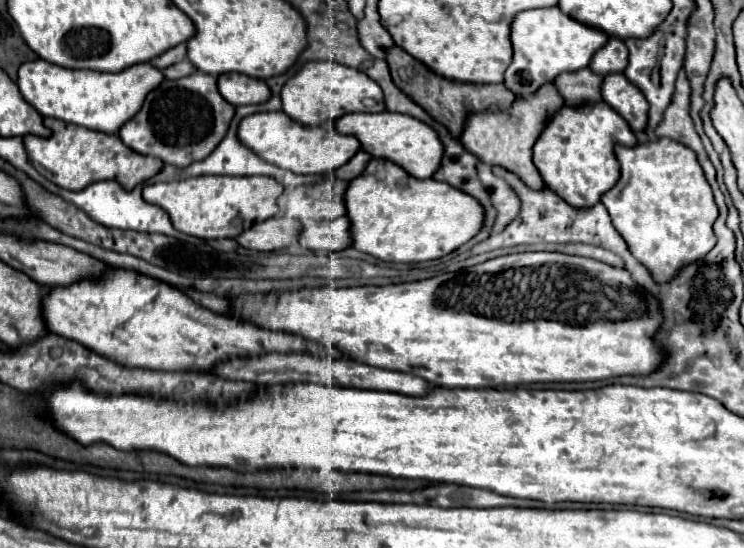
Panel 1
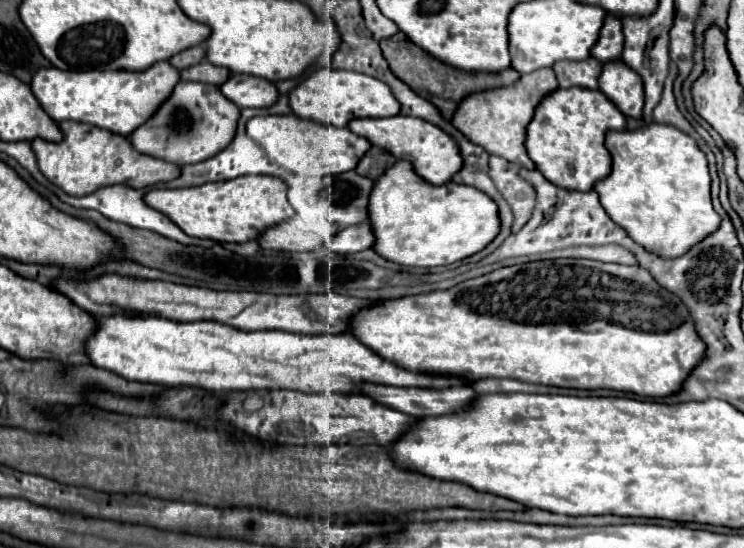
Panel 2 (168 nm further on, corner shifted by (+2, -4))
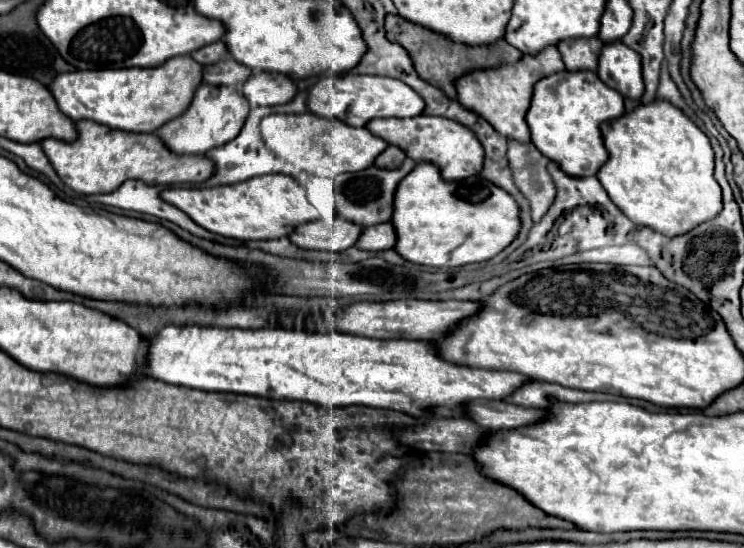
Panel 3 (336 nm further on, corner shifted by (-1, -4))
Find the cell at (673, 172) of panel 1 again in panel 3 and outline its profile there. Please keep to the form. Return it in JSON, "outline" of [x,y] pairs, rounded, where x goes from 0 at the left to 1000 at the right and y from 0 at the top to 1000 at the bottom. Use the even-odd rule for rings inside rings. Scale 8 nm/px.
{"outline":[[[895,184],[858,192],[847,210],[809,224],[806,239],[817,272],[817,294],[801,323],[823,370],[849,407],[895,432],[911,432],[970,385],[954,257],[906,192]]]}

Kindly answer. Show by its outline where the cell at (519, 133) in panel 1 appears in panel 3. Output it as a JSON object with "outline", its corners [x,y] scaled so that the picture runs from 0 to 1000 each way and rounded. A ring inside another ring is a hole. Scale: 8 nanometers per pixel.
{"outline":[[[737,86],[731,100],[704,100],[699,115],[669,122],[669,126],[653,126],[653,130],[637,130],[613,148],[616,162],[616,184],[629,203],[637,203],[648,217],[653,217],[672,246],[683,254],[694,254],[699,261],[712,257],[712,239],[707,228],[707,203],[712,195],[715,162],[720,148],[758,130],[758,115],[753,108],[753,93],[747,86]]]}

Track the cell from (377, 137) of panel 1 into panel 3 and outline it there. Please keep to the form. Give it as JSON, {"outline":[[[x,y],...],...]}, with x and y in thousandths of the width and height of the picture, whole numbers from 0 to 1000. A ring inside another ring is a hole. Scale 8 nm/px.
{"outline":[[[559,210],[551,217],[500,217],[492,235],[519,254],[519,261],[538,268],[551,290],[556,294],[575,294],[586,301],[594,312],[594,327],[599,330],[616,330],[634,319],[642,319],[648,308],[651,272],[645,268],[645,257],[634,246],[634,239],[613,221],[597,217],[597,214],[570,214]]]}

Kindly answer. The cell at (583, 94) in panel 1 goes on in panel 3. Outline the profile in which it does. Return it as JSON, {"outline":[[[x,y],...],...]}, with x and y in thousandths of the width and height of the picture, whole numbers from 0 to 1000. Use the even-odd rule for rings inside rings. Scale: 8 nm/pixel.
{"outline":[[[804,68],[801,71],[766,71],[763,78],[753,78],[750,93],[755,97],[761,130],[801,130],[809,78]]]}

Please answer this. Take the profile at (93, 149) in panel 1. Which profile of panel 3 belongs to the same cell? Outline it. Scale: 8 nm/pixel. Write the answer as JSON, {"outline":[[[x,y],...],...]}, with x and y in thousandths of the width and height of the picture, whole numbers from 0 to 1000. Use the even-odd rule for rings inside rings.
{"outline":[[[102,221],[105,254],[97,261],[78,254],[54,257],[62,286],[67,290],[78,323],[102,352],[151,352],[172,327],[188,327],[199,338],[234,338],[234,334],[269,334],[285,319],[285,297],[272,283],[231,283],[207,243],[169,243],[140,232],[129,221]]]}

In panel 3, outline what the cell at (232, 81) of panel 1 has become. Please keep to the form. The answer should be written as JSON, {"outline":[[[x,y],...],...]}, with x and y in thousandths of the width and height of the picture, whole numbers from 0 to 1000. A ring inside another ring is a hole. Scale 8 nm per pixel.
{"outline":[[[341,133],[323,166],[336,192],[379,192],[392,184],[398,155],[376,133]]]}

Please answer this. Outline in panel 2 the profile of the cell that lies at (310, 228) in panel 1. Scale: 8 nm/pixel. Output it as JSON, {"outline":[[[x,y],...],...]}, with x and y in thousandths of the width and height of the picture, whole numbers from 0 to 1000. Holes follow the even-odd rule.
{"outline":[[[483,407],[474,414],[464,414],[458,418],[445,440],[442,440],[442,454],[450,462],[483,462],[491,458],[496,451],[501,451],[504,443],[504,429],[499,422],[496,407]]]}

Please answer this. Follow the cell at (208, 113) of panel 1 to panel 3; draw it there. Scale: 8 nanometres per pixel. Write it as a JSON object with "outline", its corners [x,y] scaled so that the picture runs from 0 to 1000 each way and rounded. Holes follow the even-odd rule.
{"outline":[[[272,151],[263,159],[263,170],[253,199],[245,210],[226,221],[223,228],[218,228],[210,239],[210,246],[237,283],[274,283],[282,272],[312,257],[323,243],[323,232],[328,228],[333,203],[336,192],[328,181],[328,173],[323,173],[320,159],[298,159],[298,155],[290,159]]]}

